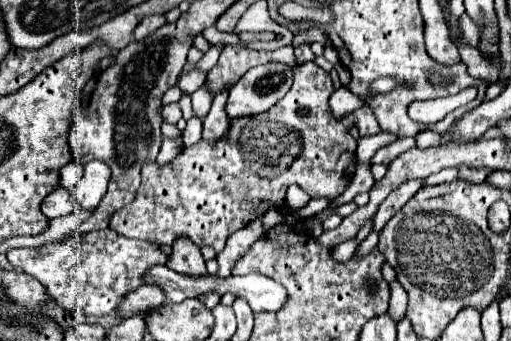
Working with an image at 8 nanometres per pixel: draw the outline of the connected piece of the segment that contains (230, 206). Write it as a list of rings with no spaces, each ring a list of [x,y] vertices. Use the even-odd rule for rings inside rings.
[[[307,63],[295,67],[293,71],[293,87],[287,91],[285,99],[275,103],[267,113],[231,119],[231,131],[227,131],[221,139],[209,141],[205,145],[183,147],[181,153],[167,165],[159,167],[157,161],[143,165],[141,169],[141,185],[135,193],[135,199],[113,213],[109,227],[115,229],[123,237],[143,239],[155,245],[173,245],[177,237],[189,237],[195,245],[211,245],[215,253],[223,251],[225,241],[231,233],[247,227],[249,221],[263,217],[269,209],[285,207],[285,193],[289,185],[303,187],[311,197],[339,197],[347,189],[351,181],[351,163],[355,161],[357,141],[347,133],[351,125],[359,129],[359,137],[381,133],[375,113],[371,107],[363,105],[361,109],[349,113],[347,117],[337,119],[331,113],[329,97],[335,91],[329,73],[325,73],[319,65]]]

